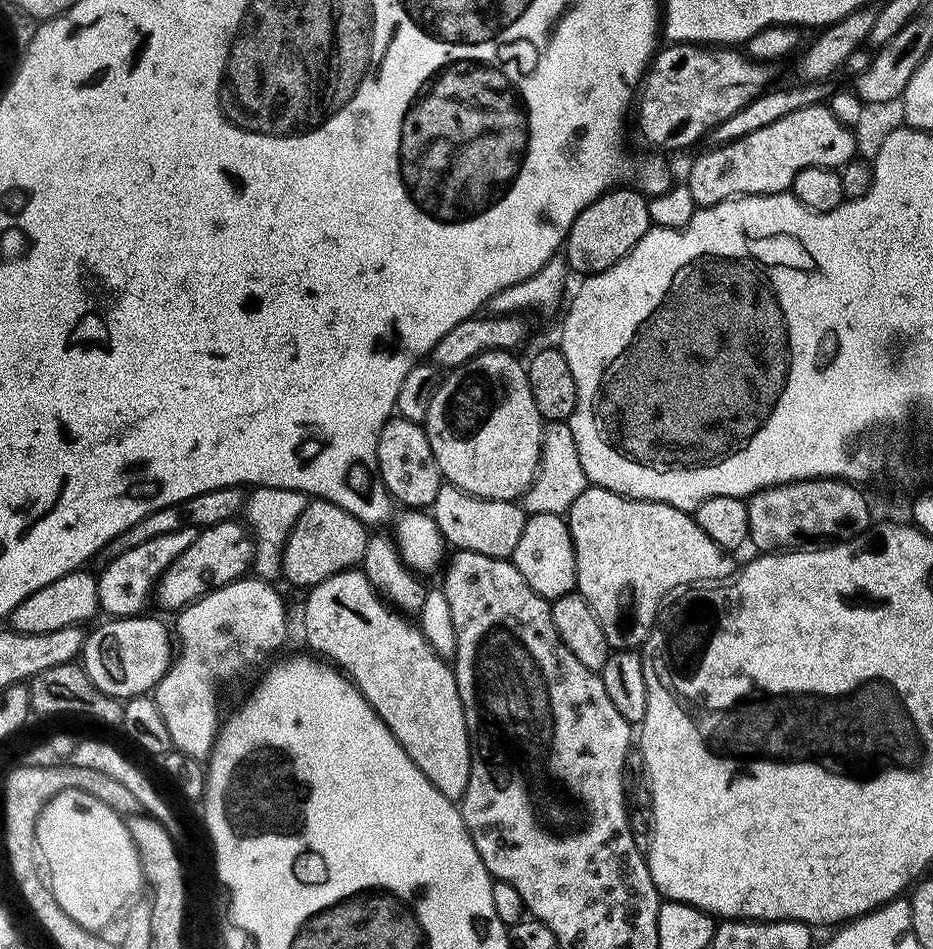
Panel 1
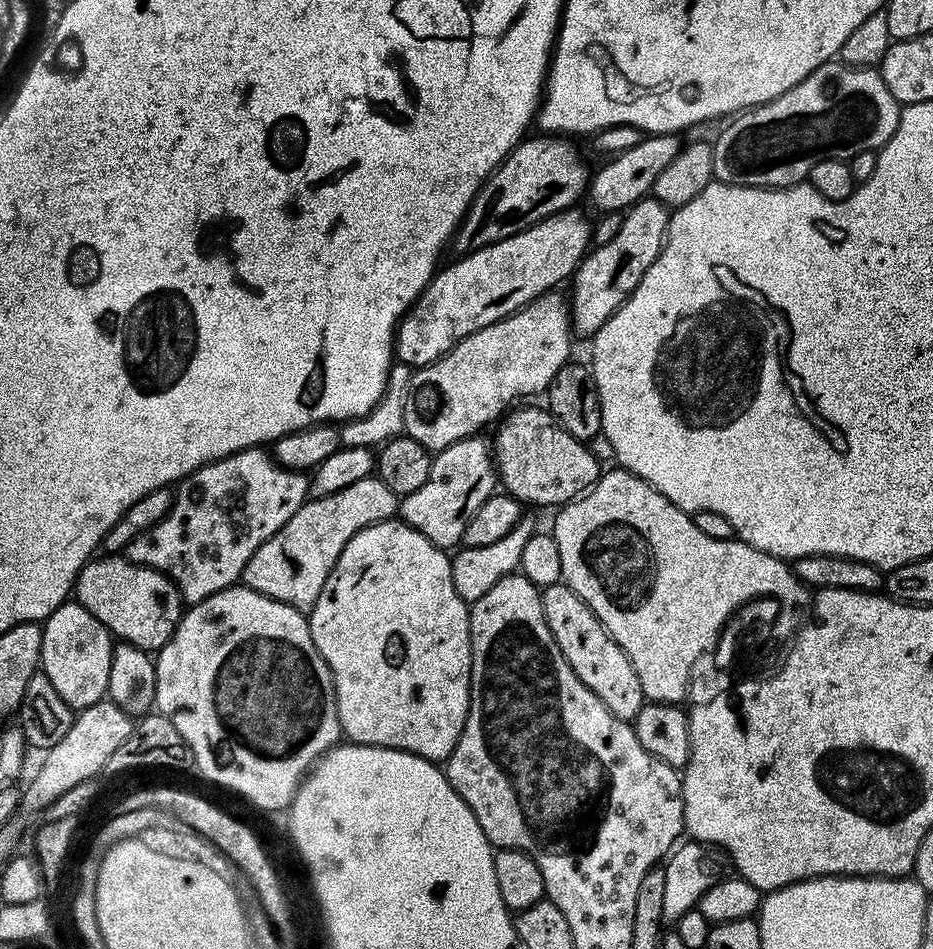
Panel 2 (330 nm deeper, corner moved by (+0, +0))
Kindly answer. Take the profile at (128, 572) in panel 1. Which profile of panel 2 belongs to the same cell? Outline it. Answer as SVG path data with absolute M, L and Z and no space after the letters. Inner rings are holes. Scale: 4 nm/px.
M263 447L247 448L221 460L204 464L175 485L172 507L151 529L129 542L126 559L169 576L180 591L185 605L191 606L218 594L218 590L233 587L243 577L246 562L309 499L309 477L303 472L281 468Z

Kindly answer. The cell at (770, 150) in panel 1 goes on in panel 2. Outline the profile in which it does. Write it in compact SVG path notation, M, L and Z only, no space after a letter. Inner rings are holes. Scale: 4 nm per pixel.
M843 62L823 64L815 68L805 80L798 82L798 86L786 90L786 94L774 98L768 104L757 104L755 108L750 108L739 113L735 119L728 122L733 122L733 124L726 125L724 133L717 140L714 140L712 144L712 149L714 150L714 177L721 184L740 184L743 188L791 188L794 184L807 181L810 170L818 162L822 162L823 160L851 161L852 157L863 152L879 150L894 134L894 130L900 121L901 107L894 98L894 94L890 94L890 90L886 90L886 82L876 68L849 68Z

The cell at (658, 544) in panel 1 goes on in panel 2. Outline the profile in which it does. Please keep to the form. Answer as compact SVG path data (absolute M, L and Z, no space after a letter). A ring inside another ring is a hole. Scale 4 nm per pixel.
M619 466L608 471L583 496L557 511L560 513L550 534L558 542L558 554L562 557L562 580L590 606L626 658L630 658L634 674L638 674L638 682L642 682L645 701L679 704L684 680L688 680L688 664L692 664L696 652L716 636L716 628L722 628L720 620L724 620L740 600L748 600L748 596L756 596L756 592L780 592L780 596L800 598L806 588L779 556L766 554L739 538L709 538L694 526L689 513L672 504L633 472Z

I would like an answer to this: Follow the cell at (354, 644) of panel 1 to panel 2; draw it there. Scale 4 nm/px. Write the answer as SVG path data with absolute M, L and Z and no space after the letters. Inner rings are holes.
M379 520L377 524L358 530L358 534L354 534L354 538L346 542L342 554L338 554L338 562L334 562L334 570L330 570L330 578L326 578L326 586L322 586L322 594L318 594L318 598L312 603L307 618L310 638L314 638L314 646L318 654L322 654L332 675L340 731L351 743L369 744L371 748L397 748L400 752L409 752L411 756L420 756L423 760L447 761L464 729L472 697L472 635L469 611L469 601L463 600L454 588L452 556L445 549L434 546L430 538L426 538L403 520Z

